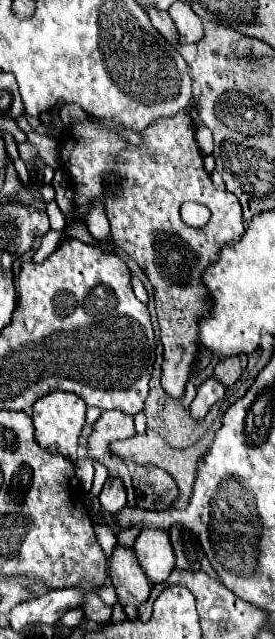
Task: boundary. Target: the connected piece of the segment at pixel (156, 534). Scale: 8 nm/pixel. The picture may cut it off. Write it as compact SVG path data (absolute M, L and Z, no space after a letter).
M143 530L133 546L137 560L151 584L165 582L175 568L175 554L165 530Z

